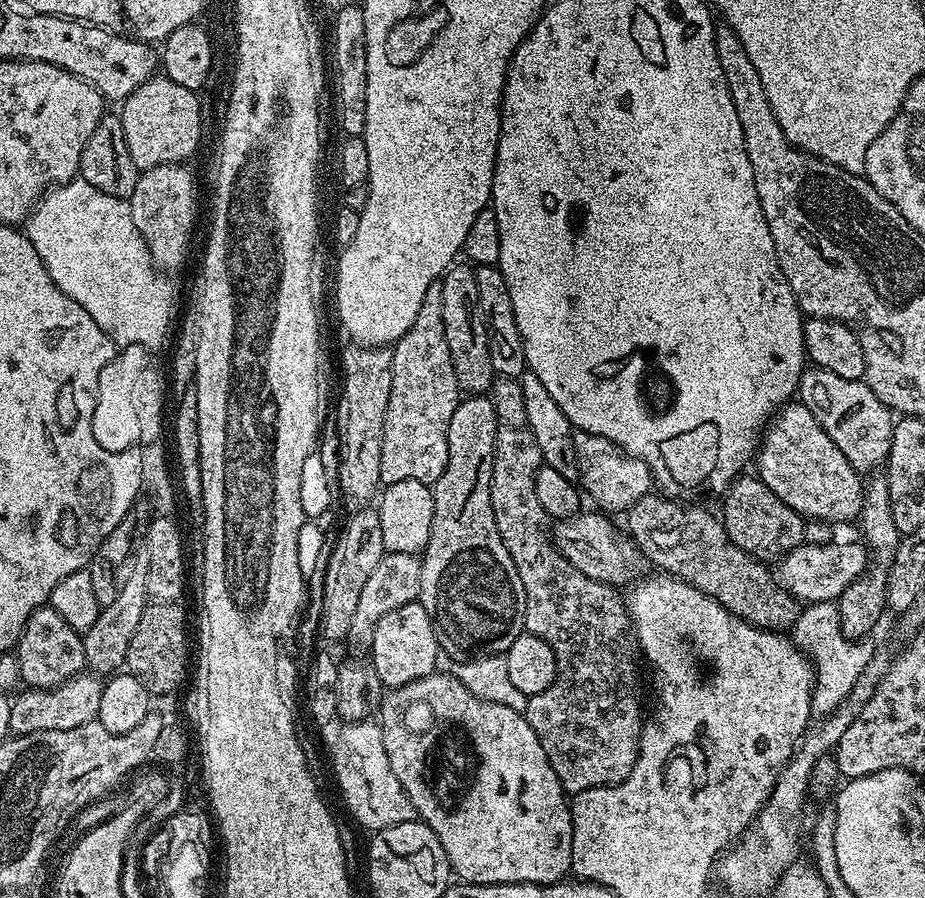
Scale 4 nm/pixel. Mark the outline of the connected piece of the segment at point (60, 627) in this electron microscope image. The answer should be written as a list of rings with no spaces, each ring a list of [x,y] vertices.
[[[50,606],[36,608],[16,643],[14,655],[21,681],[29,688],[53,688],[85,671],[84,637]]]

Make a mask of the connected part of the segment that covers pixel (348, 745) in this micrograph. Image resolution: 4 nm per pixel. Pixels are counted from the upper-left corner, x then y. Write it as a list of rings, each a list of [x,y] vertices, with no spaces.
[[[365,718],[345,723],[343,727],[332,744],[332,768],[336,771],[336,784],[344,795],[349,814],[372,834],[386,830],[386,826],[417,819],[416,808],[390,766],[379,723]]]

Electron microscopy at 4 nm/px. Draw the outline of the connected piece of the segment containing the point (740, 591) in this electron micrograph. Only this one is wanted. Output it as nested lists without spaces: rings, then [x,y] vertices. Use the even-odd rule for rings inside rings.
[[[649,494],[638,498],[638,502],[634,502],[634,506],[629,508],[626,513],[626,519],[628,519],[628,532],[633,545],[638,549],[639,555],[644,556],[652,564],[657,564],[657,569],[663,570],[667,575],[676,576],[680,580],[687,580],[691,582],[698,590],[702,590],[706,594],[710,594],[710,598],[714,598],[722,606],[726,606],[726,610],[730,610],[735,616],[742,617],[748,624],[754,624],[757,628],[766,628],[769,630],[788,630],[792,625],[796,623],[797,616],[800,615],[802,608],[798,603],[795,596],[792,595],[788,589],[781,586],[779,579],[775,575],[772,576],[767,572],[765,565],[761,561],[757,560],[755,556],[747,556],[738,546],[734,546],[734,542],[730,542],[730,538],[726,534],[724,529],[723,519],[719,515],[711,516],[704,508],[699,508],[699,503],[696,502],[681,502],[676,498],[669,498],[663,494]]]

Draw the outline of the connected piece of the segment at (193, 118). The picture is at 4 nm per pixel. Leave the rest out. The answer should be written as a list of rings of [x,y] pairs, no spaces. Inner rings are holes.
[[[157,74],[122,101],[121,108],[124,109],[119,109],[118,112],[122,134],[126,134],[126,146],[130,150],[130,158],[134,158],[137,170],[163,164],[184,164],[195,154],[196,147],[200,144],[200,98],[186,86],[178,86],[178,82]]]

